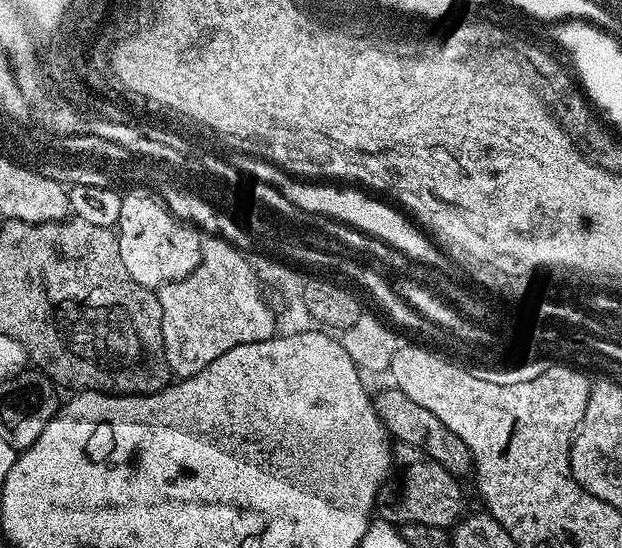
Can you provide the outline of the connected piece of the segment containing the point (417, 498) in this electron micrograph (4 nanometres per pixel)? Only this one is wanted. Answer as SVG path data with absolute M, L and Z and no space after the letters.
M398 443L396 447L396 463L402 466L402 495L394 499L394 508L388 512L391 523L419 523L433 527L453 528L463 518L462 487L459 480L444 465L436 465L432 457L428 457L420 449L409 447L406 443Z

